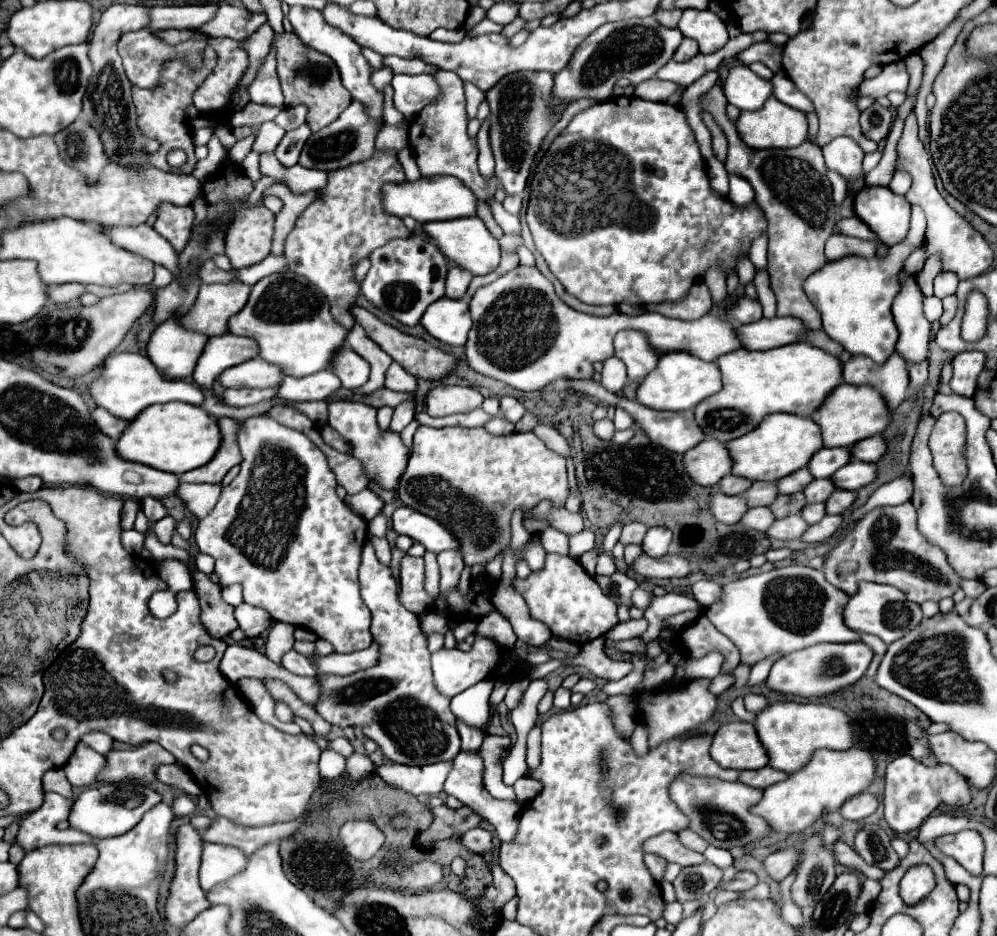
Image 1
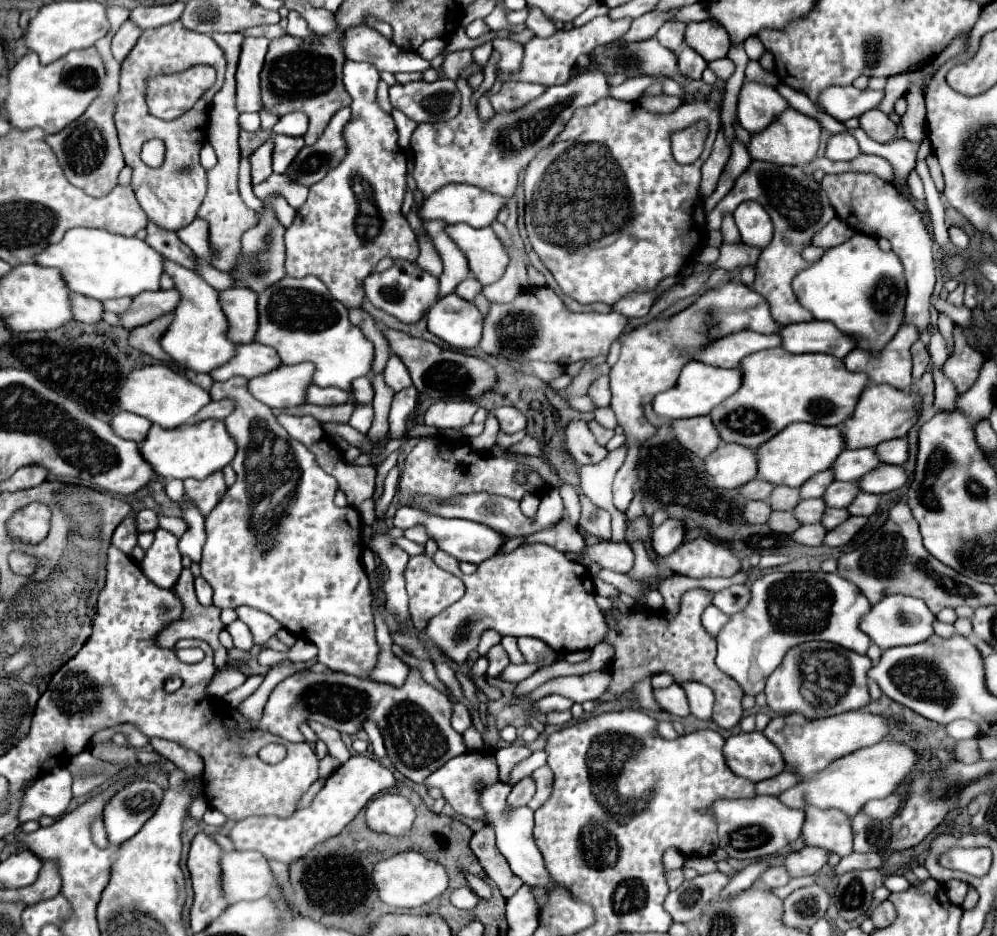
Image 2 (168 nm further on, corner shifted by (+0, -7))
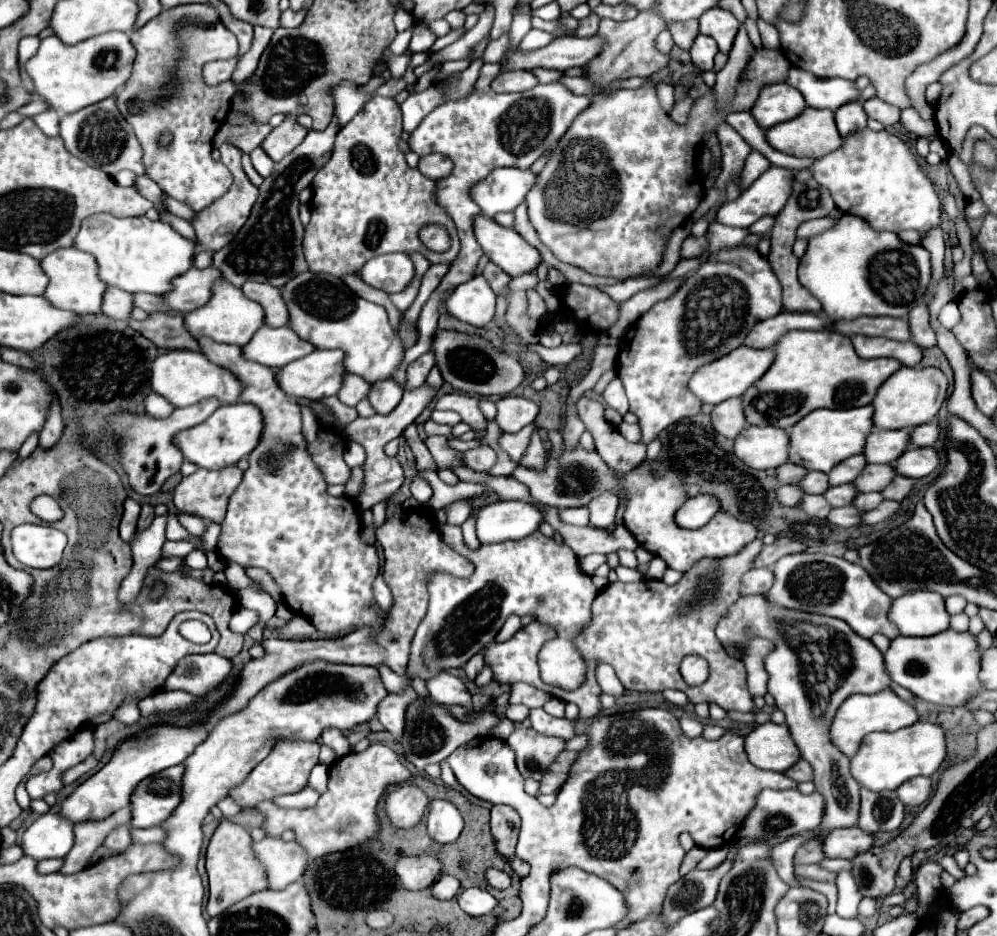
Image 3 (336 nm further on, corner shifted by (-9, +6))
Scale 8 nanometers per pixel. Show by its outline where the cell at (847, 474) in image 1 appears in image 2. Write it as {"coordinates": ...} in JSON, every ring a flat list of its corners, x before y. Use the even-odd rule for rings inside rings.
{"coordinates":[[881,463,873,471,865,473,865,477,857,481,857,485,865,493,889,493,899,489,905,481,907,481,907,475,899,465]]}

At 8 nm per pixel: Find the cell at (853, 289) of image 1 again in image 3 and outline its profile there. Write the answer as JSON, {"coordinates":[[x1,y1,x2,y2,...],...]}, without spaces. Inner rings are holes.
{"coordinates":[[844,214,840,220,828,228,826,232,808,240,806,254,798,266,798,280,800,284,810,290,822,304,822,310,830,320,854,320,858,316,892,316,892,318,906,318,912,304,918,304,924,298,926,286,930,282,930,252,916,244,904,244,898,234,894,232,876,232,858,218]]}

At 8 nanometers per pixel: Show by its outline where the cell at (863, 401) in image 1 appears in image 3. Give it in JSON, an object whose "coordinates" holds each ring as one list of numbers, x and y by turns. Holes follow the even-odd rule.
{"coordinates":[[902,366,896,374,892,374,882,384,882,388,878,390,878,394,872,402,876,428,898,430,898,428,914,428,914,426,930,422,938,414,938,410,946,398,946,388,948,388,948,380,944,378,942,370,924,368,924,366,914,366,914,368],[938,380,942,380,942,382,938,384]]}

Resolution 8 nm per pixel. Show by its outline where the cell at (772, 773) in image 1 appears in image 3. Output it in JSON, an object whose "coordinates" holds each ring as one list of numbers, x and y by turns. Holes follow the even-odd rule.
{"coordinates":[[800,760,790,770,786,770,786,776,790,776,796,782,810,782,814,778,814,772,812,772,812,766,806,760]]}

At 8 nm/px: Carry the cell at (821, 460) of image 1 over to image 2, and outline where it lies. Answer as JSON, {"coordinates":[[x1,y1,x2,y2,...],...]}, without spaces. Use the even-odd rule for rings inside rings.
{"coordinates":[[845,449,833,463,835,481,857,481,867,471,879,465,875,449]]}

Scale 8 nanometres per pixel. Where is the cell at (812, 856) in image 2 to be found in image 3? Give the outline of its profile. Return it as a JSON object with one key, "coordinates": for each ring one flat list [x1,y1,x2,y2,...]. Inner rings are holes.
{"coordinates":[[860,826,836,828,824,840,824,854,828,858,854,858,868,852,876,844,876,836,862,830]]}

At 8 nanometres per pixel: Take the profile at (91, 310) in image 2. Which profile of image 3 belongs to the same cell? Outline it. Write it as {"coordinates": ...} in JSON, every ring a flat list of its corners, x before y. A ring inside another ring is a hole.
{"coordinates":[[108,288,106,290,102,312,108,318,128,320,132,308,134,308,134,296,130,292,124,292,124,290,118,290,118,288]]}

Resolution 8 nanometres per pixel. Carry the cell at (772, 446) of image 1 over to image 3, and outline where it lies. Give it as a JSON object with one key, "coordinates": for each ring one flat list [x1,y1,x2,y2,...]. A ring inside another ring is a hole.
{"coordinates":[[874,406,850,410,814,410,814,414,808,414,802,418,802,422,798,422,798,426,790,428,790,460,804,464,808,470,830,472,846,458,864,452,866,438,874,428,872,414]]}

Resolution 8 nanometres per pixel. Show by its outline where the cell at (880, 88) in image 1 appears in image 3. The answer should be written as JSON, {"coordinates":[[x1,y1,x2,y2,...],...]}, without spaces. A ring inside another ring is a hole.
{"coordinates":[[790,66,784,82,800,90,806,106,810,108,836,110,838,106,846,104,846,100,860,98,860,90,856,90,854,82,844,78,814,78,814,74,796,66]]}

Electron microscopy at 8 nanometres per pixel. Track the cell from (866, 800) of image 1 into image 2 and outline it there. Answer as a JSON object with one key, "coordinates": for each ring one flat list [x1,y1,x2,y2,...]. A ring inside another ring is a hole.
{"coordinates":[[889,795,885,799,873,799,873,801,865,803,861,813,865,813,871,819,883,821,883,819,891,819,897,813,897,807,901,807,901,797,899,795]]}

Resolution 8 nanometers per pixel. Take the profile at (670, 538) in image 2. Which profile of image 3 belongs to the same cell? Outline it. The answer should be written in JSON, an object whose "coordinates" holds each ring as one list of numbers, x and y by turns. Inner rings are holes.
{"coordinates":[[698,494,676,512,676,524,682,528,702,528,720,512,720,500,712,494]]}

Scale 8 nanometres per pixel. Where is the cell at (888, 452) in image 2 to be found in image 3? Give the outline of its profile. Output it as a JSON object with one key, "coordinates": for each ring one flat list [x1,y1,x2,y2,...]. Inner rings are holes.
{"coordinates":[[928,422,926,426,916,426,912,430,912,444,914,446,934,446,940,436,940,426]]}

